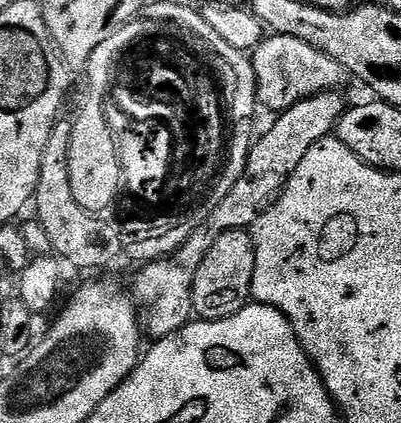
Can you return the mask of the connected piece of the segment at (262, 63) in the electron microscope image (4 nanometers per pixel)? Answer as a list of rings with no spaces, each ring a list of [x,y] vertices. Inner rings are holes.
[[[279,33],[265,36],[252,54],[258,84],[258,104],[264,110],[281,111],[309,97],[329,93],[339,88],[344,70],[332,55],[316,51],[316,47],[304,43],[304,39],[292,39],[292,35]]]

